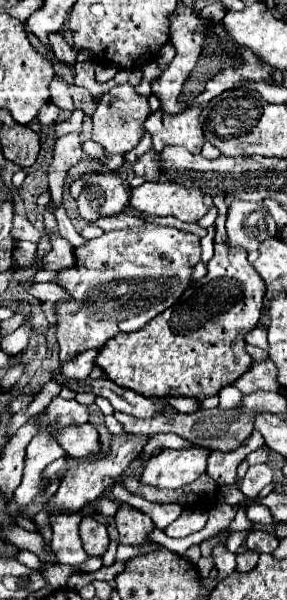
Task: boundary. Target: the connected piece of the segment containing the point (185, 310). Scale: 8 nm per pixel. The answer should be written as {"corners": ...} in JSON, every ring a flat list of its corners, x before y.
{"corners":[[214,197,214,205,218,207,214,257,206,265,208,267,206,277,192,283,186,289,186,293,178,299,176,305,172,305,170,309,156,315,142,329,138,329,134,333,116,335,102,347,102,351,96,359,96,365,102,367,106,377,112,379,116,385,132,389,146,397,152,397,152,395,154,397,156,395,160,395,160,397,190,397,190,399,204,401,206,397,218,395,218,391,222,387,232,385,234,379,238,379,252,367,254,359,246,351,244,335,248,331,252,331,254,327,258,327,262,307,264,307,266,287,262,283,262,277,248,263,246,251,230,251,230,247,226,247,222,243,222,239,226,239,224,221,226,221,228,207,224,203,224,197]]}

